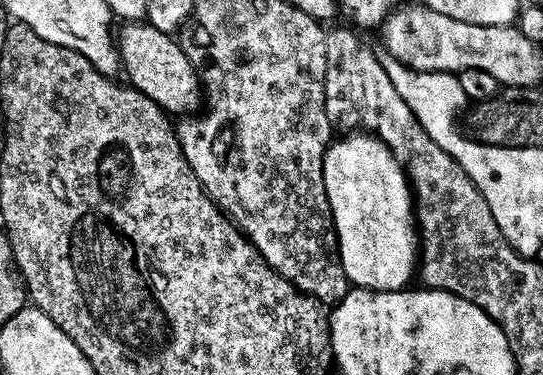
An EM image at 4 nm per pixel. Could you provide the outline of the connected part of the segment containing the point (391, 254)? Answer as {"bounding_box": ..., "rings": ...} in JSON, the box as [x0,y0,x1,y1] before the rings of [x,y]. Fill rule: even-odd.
{"bounding_box":[324,131,418,293],"rings":[[[352,131],[344,135],[341,141],[340,138],[333,140],[324,156],[324,186],[326,187],[326,199],[330,203],[332,212],[332,226],[336,229],[336,245],[340,248],[342,271],[346,271],[349,286],[357,289],[373,289],[379,293],[389,293],[395,289],[405,288],[411,282],[408,280],[414,277],[418,269],[418,226],[414,212],[414,190],[408,183],[408,174],[404,172],[403,165],[390,151],[390,147],[386,147],[386,143],[382,143],[367,131]]]}

